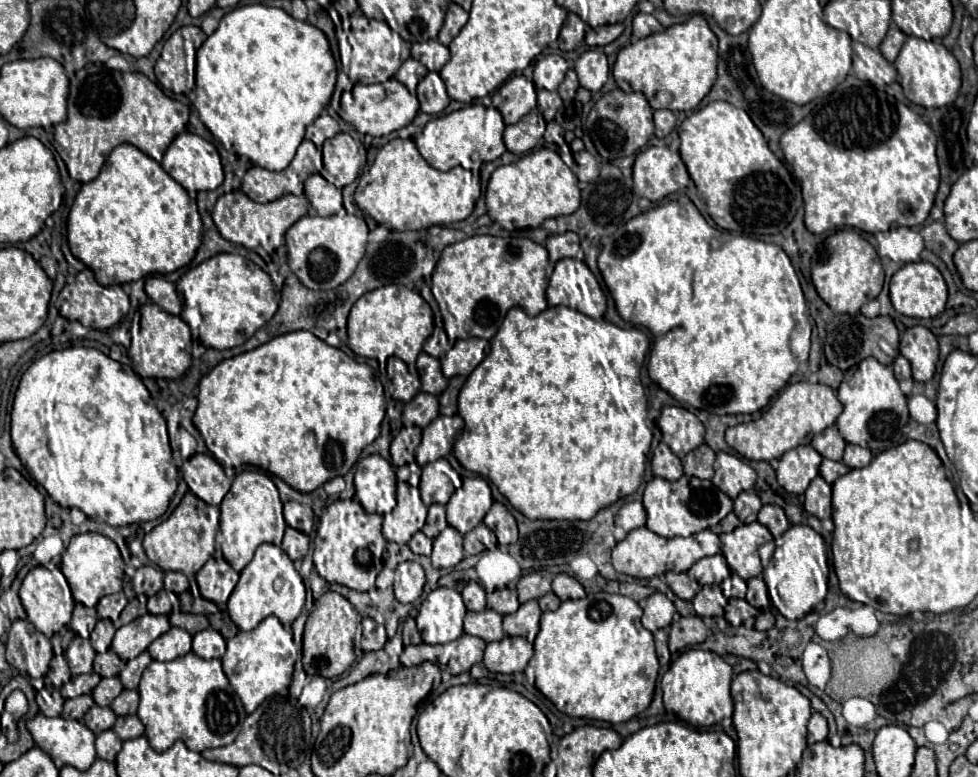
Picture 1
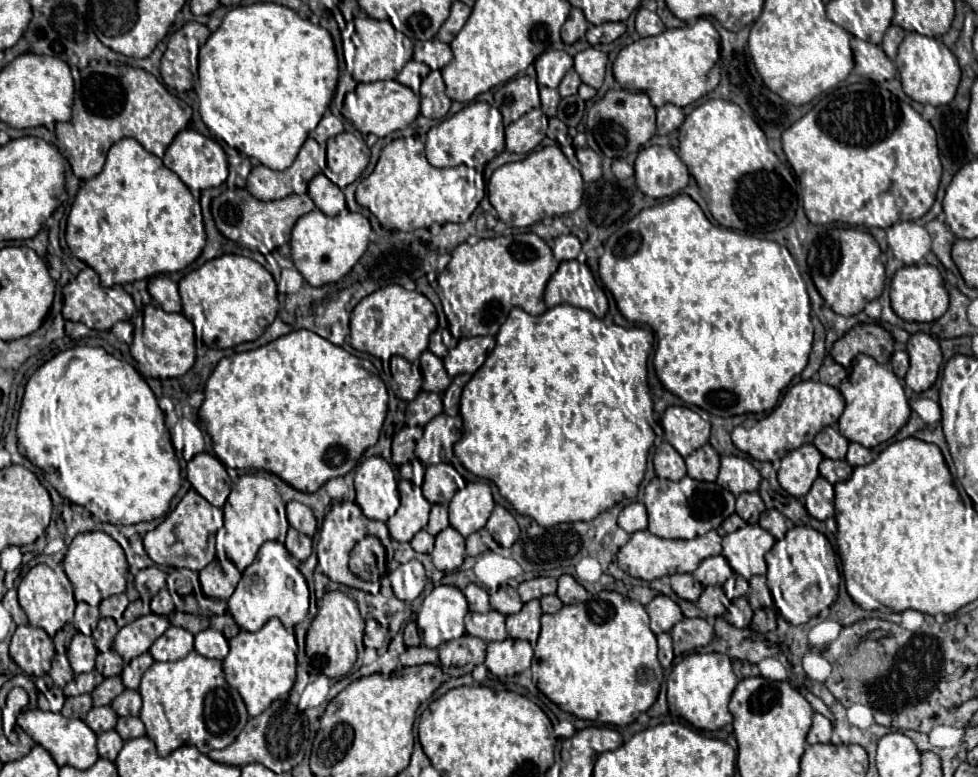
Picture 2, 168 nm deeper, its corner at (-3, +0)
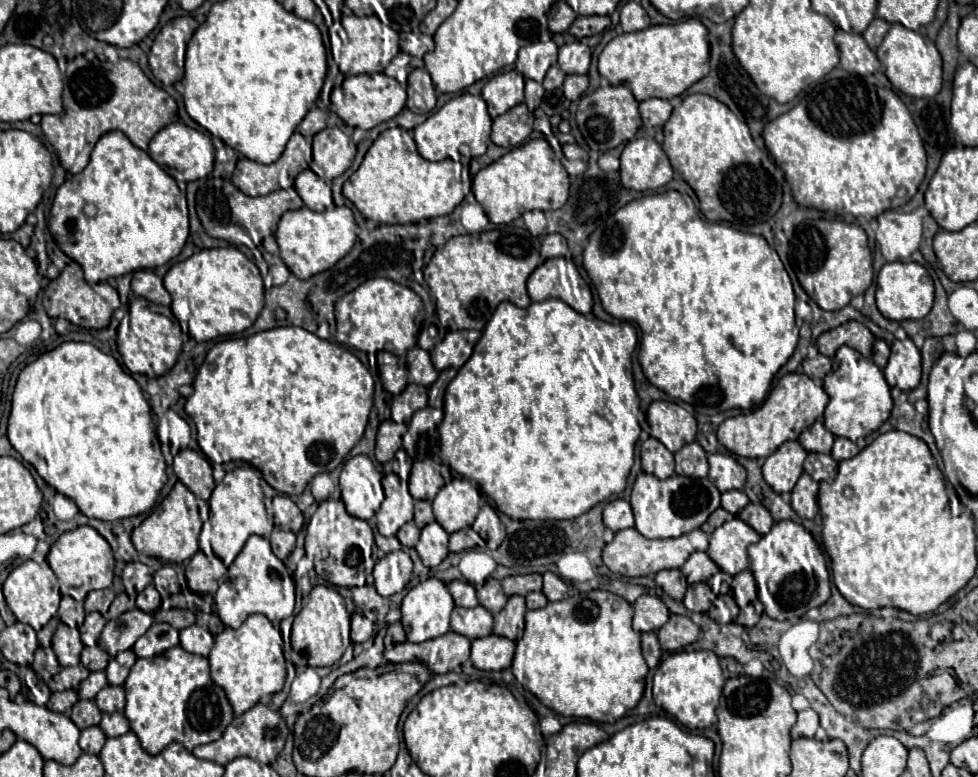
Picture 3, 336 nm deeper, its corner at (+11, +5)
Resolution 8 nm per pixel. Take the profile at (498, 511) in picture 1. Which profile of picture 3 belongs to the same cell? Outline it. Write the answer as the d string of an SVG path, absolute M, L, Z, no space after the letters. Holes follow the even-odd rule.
M484 504L480 508L480 512L478 512L472 528L484 538L484 542L488 544L490 550L494 550L494 548L500 546L500 542L504 540L504 532L506 532L506 528L500 522L496 510L492 506L488 506L488 504Z

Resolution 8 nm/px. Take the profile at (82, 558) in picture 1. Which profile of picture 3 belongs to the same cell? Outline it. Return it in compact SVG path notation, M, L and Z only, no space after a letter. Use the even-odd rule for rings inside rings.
M80 526L76 530L64 532L52 544L48 552L48 564L60 582L62 596L70 596L74 600L84 602L88 592L112 586L112 578L114 578L112 548L92 526Z

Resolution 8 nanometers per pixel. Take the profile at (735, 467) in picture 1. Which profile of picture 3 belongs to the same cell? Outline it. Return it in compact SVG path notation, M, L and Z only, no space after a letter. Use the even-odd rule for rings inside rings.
M710 454L708 456L710 474L708 478L716 484L720 492L742 490L746 482L746 470L728 454Z

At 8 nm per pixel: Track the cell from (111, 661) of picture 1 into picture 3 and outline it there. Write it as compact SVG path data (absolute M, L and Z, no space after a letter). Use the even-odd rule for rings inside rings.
M84 648L82 650L82 666L88 670L106 670L110 656L102 648Z

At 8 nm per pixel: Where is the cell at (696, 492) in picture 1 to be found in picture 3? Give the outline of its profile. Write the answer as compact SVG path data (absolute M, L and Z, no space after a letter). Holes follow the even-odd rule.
M640 472L630 498L634 518L636 518L636 530L646 538L678 538L686 532L692 532L700 528L708 516L720 506L720 492L718 488L708 480L688 478L688 476L670 476L666 480L656 478L654 474Z

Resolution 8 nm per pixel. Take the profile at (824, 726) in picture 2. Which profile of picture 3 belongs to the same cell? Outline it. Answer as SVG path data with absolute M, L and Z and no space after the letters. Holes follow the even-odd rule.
M812 708L802 710L802 712L798 712L798 722L796 722L794 728L792 728L792 738L794 738L794 740L796 740L796 738L802 738L802 736L812 738L812 736L816 734L818 726L820 726L820 724L818 724L816 712L814 712Z

